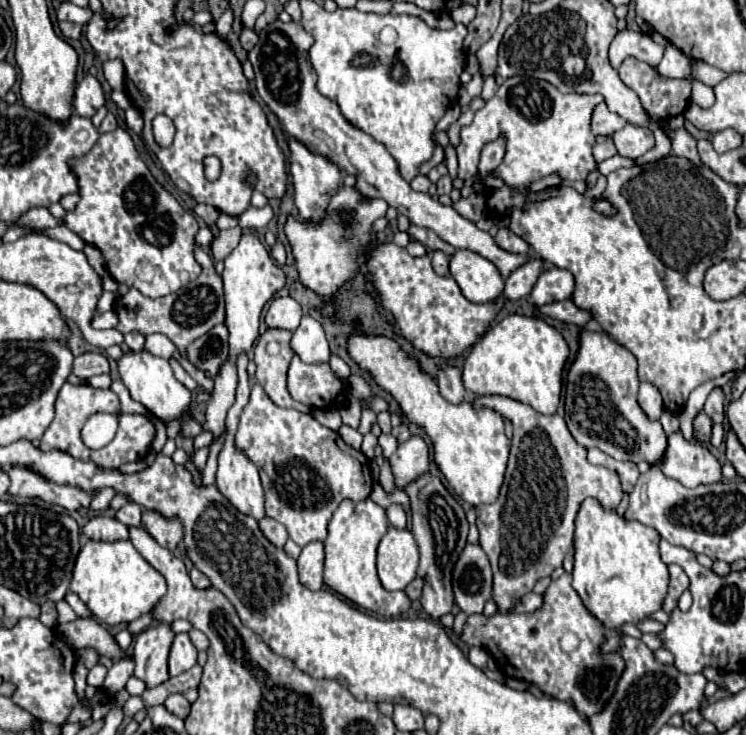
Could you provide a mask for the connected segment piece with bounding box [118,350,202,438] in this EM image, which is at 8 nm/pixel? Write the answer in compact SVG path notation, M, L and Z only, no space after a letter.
M142 350L142 352L124 354L118 360L118 370L120 370L122 382L130 390L132 400L146 406L158 420L162 420L164 424L178 420L180 422L180 436L184 436L184 438L196 438L202 432L202 424L192 414L192 392L182 382L178 382L174 378L168 360L152 356L150 352Z

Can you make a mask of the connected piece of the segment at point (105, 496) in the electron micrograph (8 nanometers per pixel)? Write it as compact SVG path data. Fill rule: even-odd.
M102 490L102 492L100 492L100 494L98 494L94 500L92 500L90 508L92 508L92 510L96 510L96 512L100 512L100 510L106 510L112 494L114 494L112 490Z

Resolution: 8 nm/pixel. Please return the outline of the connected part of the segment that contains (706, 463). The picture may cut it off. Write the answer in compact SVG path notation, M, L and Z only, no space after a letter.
M680 432L668 434L668 446L658 462L658 468L668 478L674 478L690 488L714 484L722 478L720 462L704 446L686 442Z

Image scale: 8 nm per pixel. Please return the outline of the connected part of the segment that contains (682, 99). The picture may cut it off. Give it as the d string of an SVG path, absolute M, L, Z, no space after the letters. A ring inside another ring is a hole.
M626 58L622 62L622 66L618 68L618 76L620 80L632 88L638 98L642 100L642 106L652 114L652 116L658 116L658 118L674 118L678 114L682 114L690 102L690 82L686 80L672 80L672 78L660 78L658 72L648 66L646 62L640 62L636 58Z

